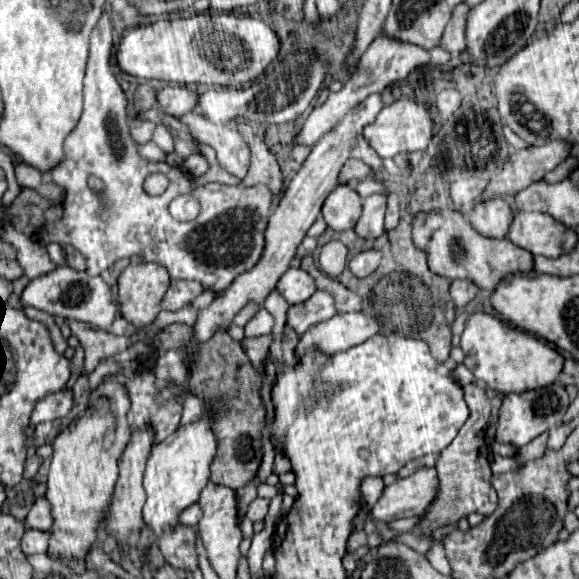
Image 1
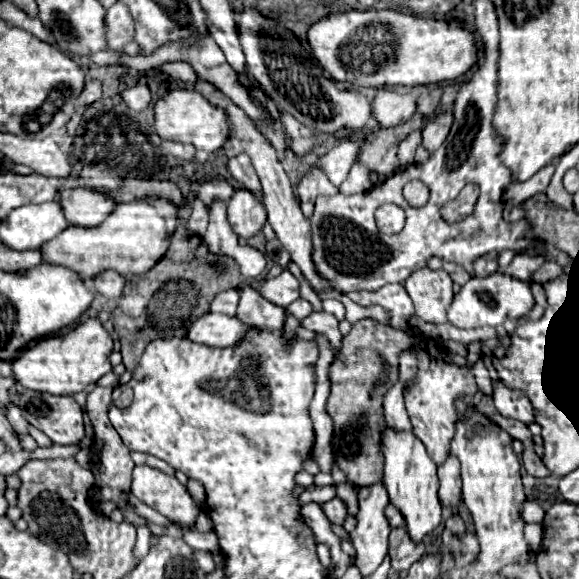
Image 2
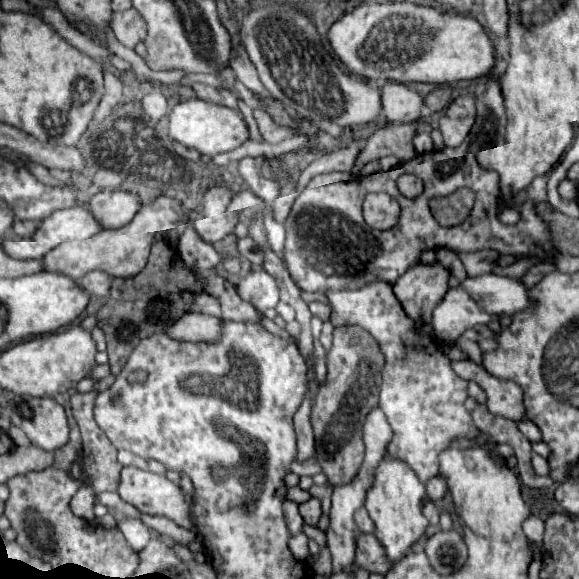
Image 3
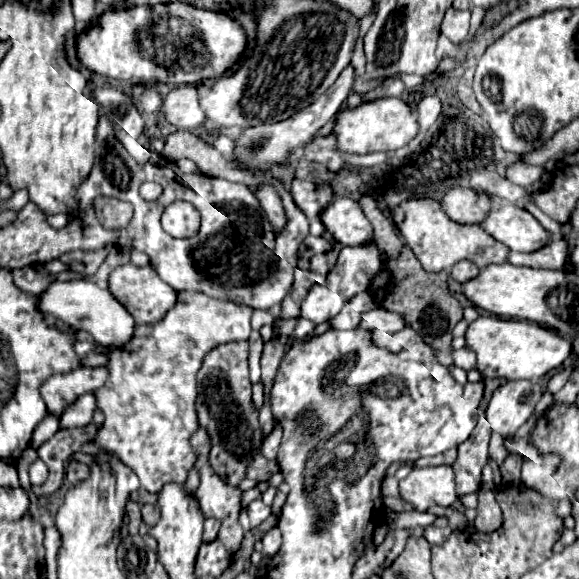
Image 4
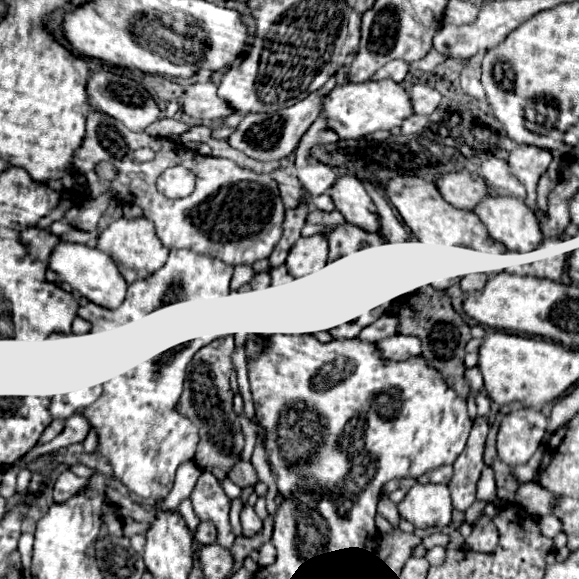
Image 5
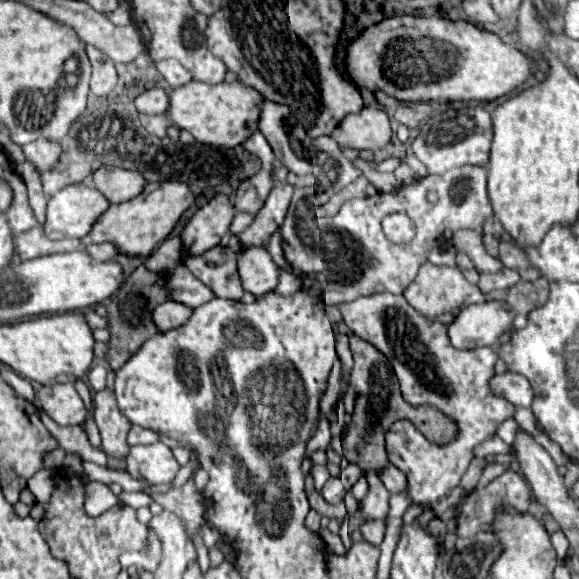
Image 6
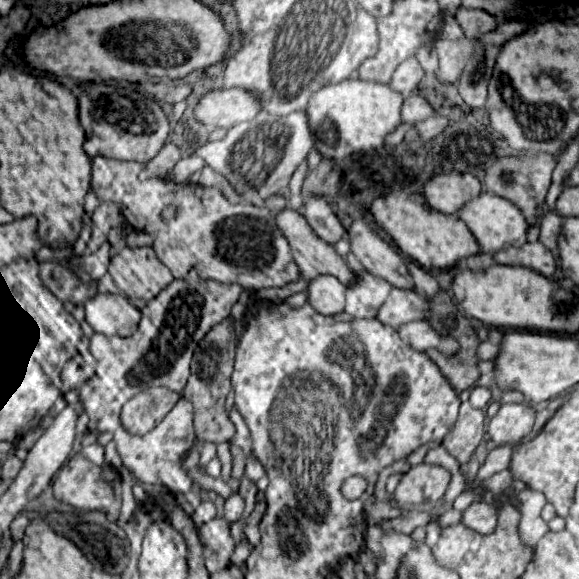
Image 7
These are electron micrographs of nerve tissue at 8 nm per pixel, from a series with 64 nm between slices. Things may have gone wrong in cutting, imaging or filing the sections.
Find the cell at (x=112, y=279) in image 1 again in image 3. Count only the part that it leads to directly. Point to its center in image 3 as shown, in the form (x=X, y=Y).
(x=448, y=259)

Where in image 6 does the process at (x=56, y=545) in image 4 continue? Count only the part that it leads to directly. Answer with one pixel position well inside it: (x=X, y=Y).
(x=559, y=543)

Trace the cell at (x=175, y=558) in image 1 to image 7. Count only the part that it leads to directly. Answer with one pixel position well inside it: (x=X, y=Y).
(x=218, y=545)

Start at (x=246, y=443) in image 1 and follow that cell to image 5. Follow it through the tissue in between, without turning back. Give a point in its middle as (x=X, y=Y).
(x=207, y=398)

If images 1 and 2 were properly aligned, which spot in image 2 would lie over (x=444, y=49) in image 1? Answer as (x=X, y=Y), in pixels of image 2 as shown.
(x=136, y=42)

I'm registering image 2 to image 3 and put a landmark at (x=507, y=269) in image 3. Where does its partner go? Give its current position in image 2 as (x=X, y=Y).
(x=507, y=270)

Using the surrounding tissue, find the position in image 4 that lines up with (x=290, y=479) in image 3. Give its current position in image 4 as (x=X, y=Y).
(x=283, y=480)

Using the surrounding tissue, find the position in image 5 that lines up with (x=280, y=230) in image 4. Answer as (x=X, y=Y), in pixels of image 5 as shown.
(x=286, y=201)

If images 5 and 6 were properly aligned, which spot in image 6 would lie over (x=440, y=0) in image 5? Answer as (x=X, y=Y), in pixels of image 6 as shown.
(x=133, y=1)

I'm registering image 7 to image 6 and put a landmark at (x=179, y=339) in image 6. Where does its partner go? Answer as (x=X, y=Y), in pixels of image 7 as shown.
(x=403, y=356)

